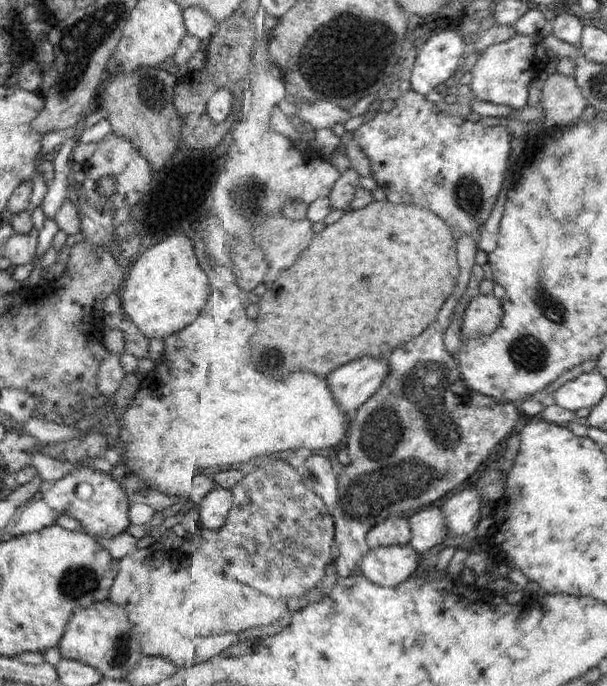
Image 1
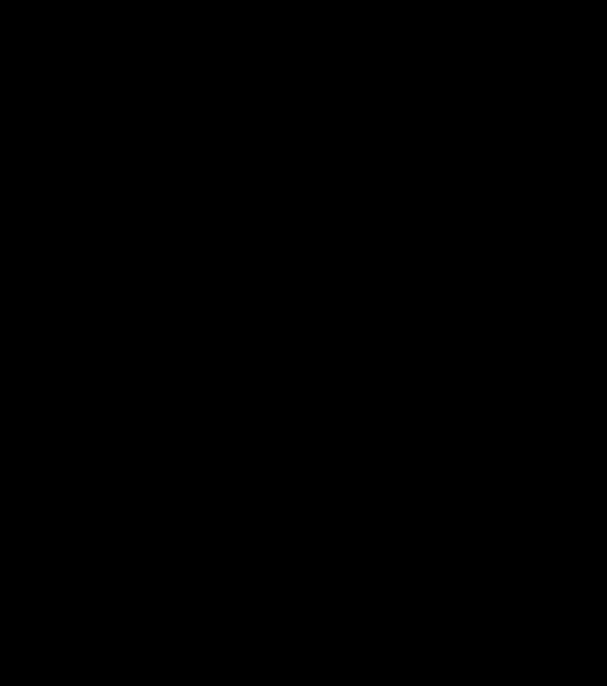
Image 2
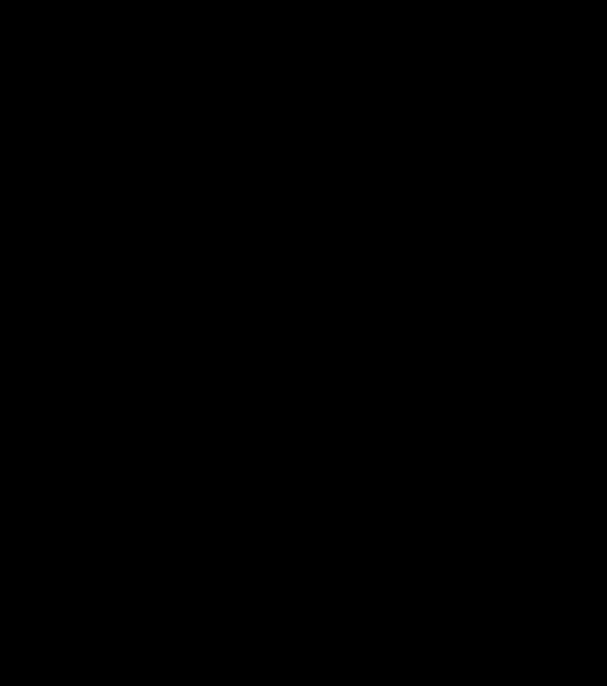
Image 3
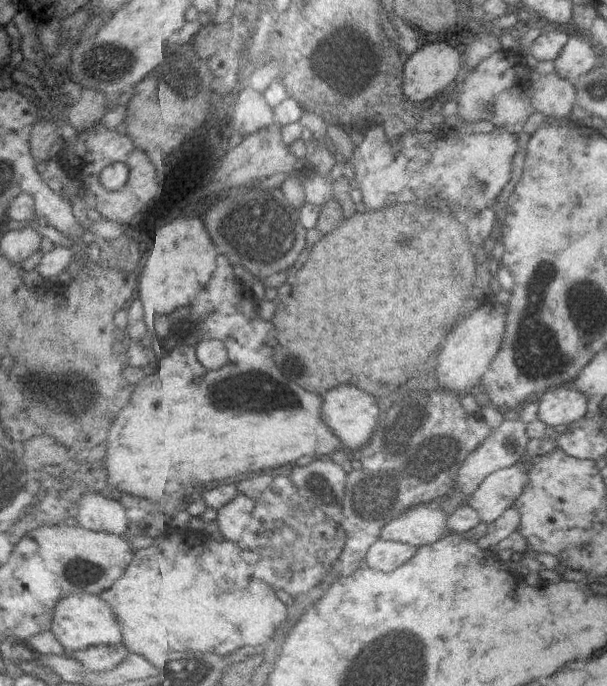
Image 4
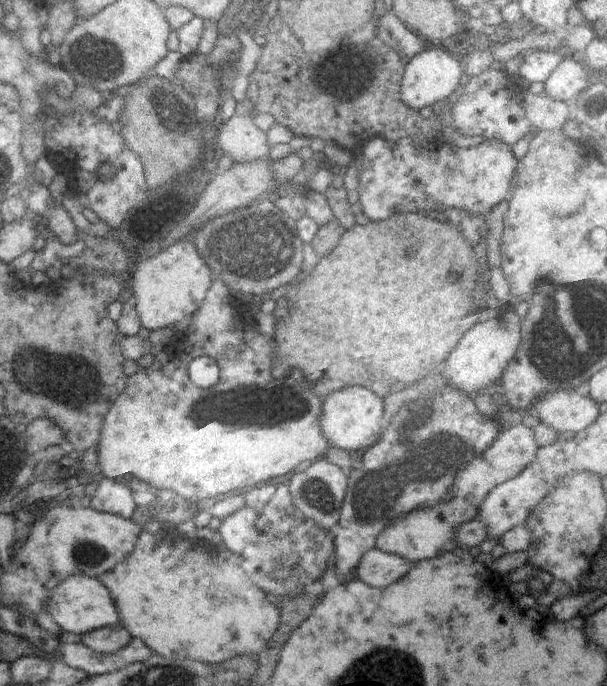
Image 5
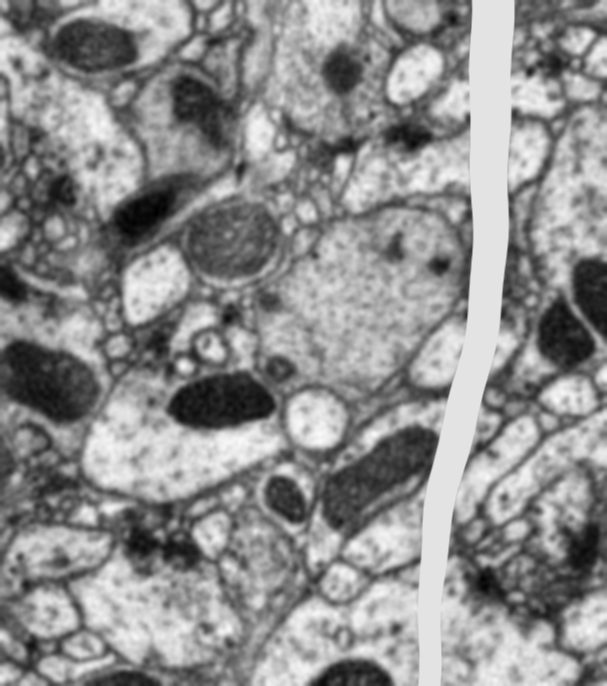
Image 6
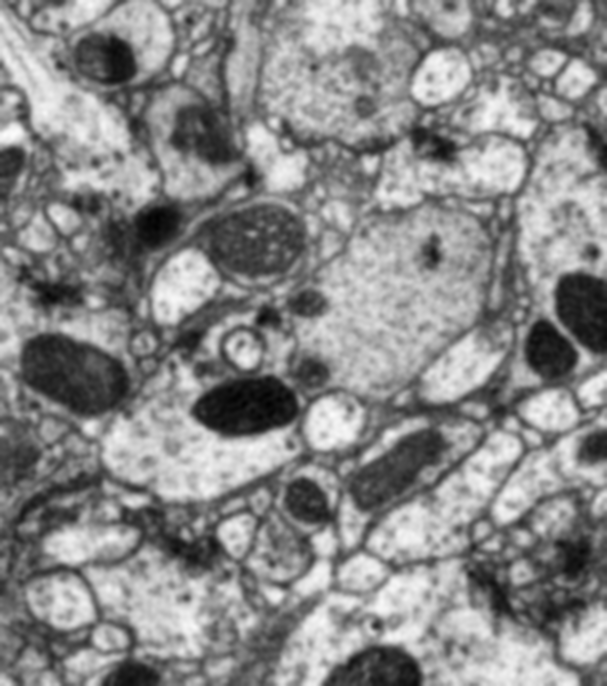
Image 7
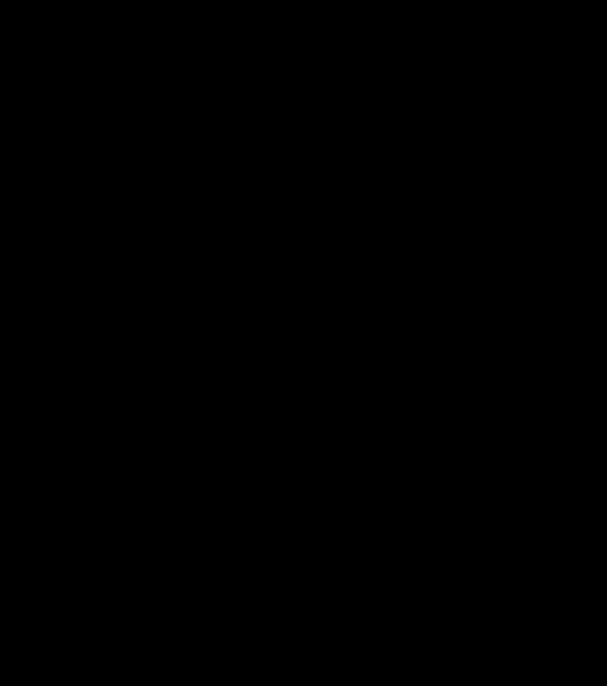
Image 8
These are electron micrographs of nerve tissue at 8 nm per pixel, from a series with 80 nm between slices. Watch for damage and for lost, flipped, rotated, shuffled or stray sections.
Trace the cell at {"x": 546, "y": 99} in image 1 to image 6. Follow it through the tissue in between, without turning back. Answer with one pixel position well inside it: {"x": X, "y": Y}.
{"x": 580, "y": 89}

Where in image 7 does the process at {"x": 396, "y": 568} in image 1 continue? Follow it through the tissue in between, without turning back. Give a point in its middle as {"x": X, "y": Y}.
{"x": 361, "y": 572}

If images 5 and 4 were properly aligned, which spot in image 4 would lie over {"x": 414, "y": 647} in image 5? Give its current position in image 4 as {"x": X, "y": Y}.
{"x": 420, "y": 622}

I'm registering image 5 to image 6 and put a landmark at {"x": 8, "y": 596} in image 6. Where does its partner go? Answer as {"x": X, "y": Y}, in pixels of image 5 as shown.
{"x": 39, "y": 586}

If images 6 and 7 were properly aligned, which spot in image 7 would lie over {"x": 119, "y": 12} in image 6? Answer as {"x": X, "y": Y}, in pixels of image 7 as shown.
{"x": 124, "y": 24}

